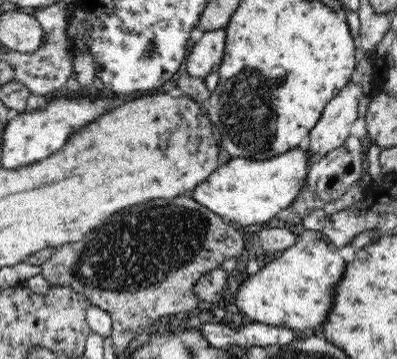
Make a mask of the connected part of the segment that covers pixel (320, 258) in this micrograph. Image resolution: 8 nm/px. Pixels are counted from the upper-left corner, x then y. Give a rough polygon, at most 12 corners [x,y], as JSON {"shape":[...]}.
{"shape":[[322,231],[246,273],[235,307],[312,331],[345,261]]}

